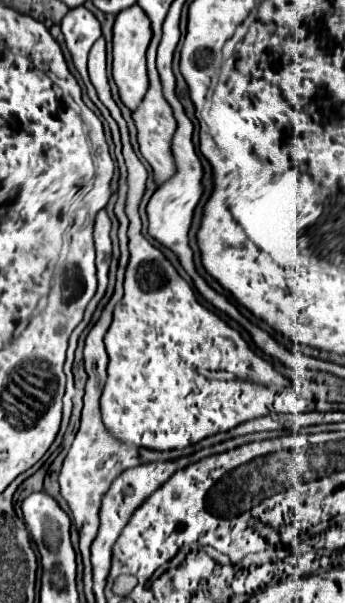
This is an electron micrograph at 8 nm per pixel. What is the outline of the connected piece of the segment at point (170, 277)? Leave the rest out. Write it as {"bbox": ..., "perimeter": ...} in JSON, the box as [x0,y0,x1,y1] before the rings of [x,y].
{"bbox":[88,37,314,449],"perimeter":[[[100,37],[88,57],[88,73],[90,81],[98,91],[100,101],[106,105],[110,115],[120,127],[122,145],[124,145],[124,159],[128,165],[128,201],[126,201],[126,215],[130,219],[128,227],[128,249],[130,249],[130,261],[124,273],[124,297],[114,307],[114,317],[108,333],[104,337],[104,345],[110,357],[108,363],[108,381],[102,393],[102,419],[106,427],[116,435],[120,441],[128,441],[136,447],[146,449],[184,449],[192,443],[198,443],[200,439],[230,431],[238,423],[244,423],[248,419],[256,419],[268,413],[304,413],[314,411],[314,401],[306,401],[304,397],[289,397],[291,391],[290,381],[274,371],[274,367],[258,357],[248,343],[240,337],[236,329],[230,329],[224,319],[220,319],[214,311],[206,309],[196,301],[196,295],[192,287],[176,273],[176,269],[170,265],[170,261],[150,245],[146,237],[142,237],[142,223],[138,215],[138,205],[142,201],[148,171],[132,151],[130,139],[128,139],[128,127],[126,121],[120,115],[118,105],[112,99],[108,75],[106,75],[106,43],[104,37]]]}

